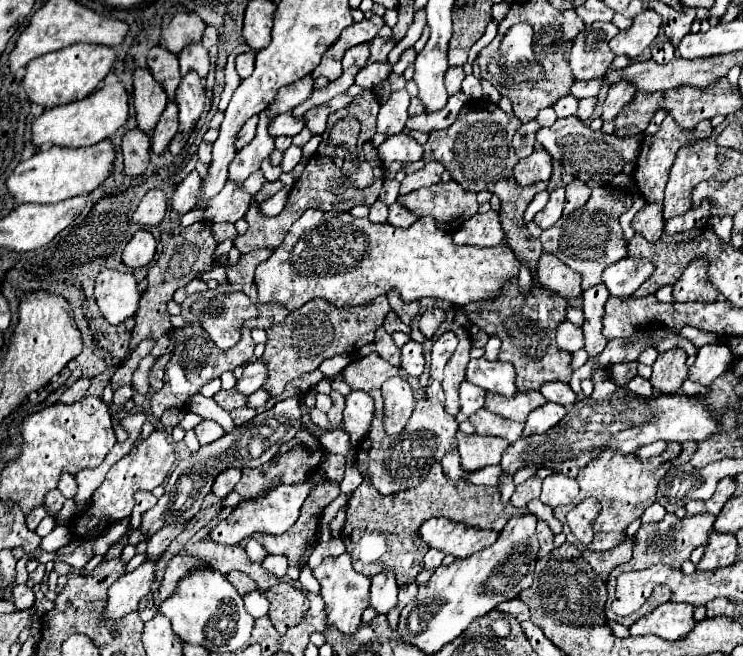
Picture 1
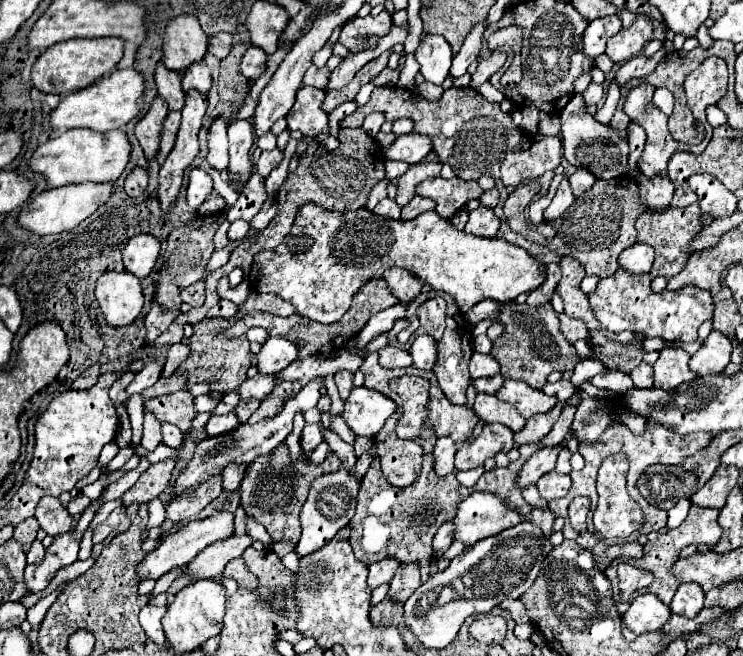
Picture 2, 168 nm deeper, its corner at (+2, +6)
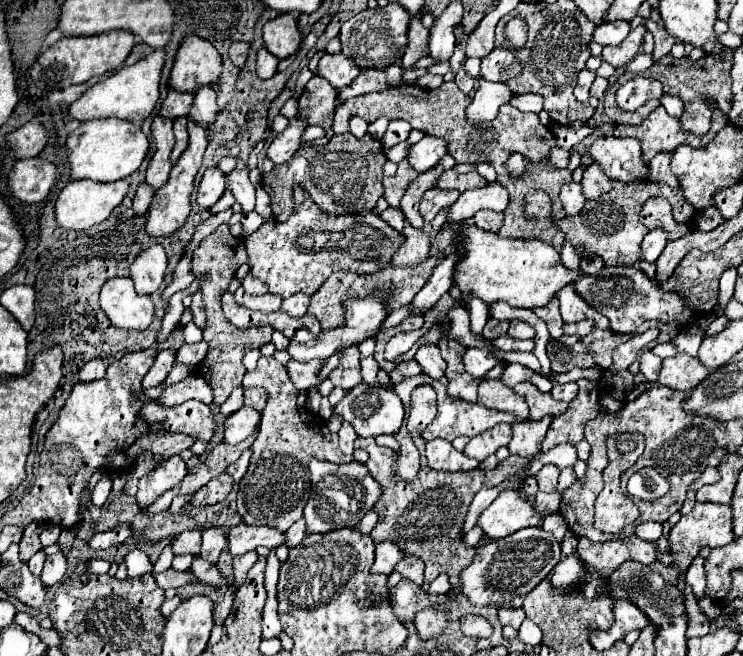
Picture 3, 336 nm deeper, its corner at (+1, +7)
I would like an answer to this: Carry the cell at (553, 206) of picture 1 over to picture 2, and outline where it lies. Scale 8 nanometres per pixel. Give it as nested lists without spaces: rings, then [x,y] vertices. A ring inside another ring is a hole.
[[[562,180],[556,196],[552,198],[552,204],[546,208],[544,212],[544,218],[546,220],[556,220],[558,216],[562,216],[566,212],[566,208],[574,202],[574,194],[572,194],[572,188],[568,184],[568,180]]]

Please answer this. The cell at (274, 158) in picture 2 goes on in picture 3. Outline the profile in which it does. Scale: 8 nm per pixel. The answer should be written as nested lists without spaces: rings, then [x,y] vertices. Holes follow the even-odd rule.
[[[299,117],[291,119],[289,127],[271,141],[271,145],[267,149],[267,157],[275,165],[283,165],[285,161],[289,161],[293,157],[293,153],[301,145],[301,133],[303,133],[303,129],[305,129],[305,125],[303,125],[303,121]]]

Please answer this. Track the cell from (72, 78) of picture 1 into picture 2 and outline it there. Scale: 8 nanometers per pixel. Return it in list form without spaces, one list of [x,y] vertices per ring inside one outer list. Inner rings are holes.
[[[94,38],[94,40],[66,40],[46,48],[34,68],[32,68],[32,84],[44,94],[68,94],[78,92],[90,84],[94,84],[104,74],[112,72],[124,54],[124,40],[120,38]]]

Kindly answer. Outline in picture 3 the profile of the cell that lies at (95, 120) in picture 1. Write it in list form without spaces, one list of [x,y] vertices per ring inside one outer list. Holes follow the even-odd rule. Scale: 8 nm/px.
[[[161,49],[153,51],[145,59],[137,61],[135,65],[121,67],[111,77],[95,83],[77,101],[69,105],[69,117],[81,123],[91,121],[91,119],[105,119],[105,117],[117,117],[131,123],[141,123],[145,117],[151,115],[159,99],[159,77],[161,77],[161,67],[163,67],[163,57],[165,53]]]

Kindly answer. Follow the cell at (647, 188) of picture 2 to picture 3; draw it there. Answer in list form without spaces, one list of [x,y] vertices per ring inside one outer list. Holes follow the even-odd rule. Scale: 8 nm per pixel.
[[[659,153],[659,155],[655,155],[653,161],[649,163],[649,177],[647,177],[647,181],[667,183],[669,187],[679,187],[675,175],[671,173],[669,161],[671,161],[671,153]]]

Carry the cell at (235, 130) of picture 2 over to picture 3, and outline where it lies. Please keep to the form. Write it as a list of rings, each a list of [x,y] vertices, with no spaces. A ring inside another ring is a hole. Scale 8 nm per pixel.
[[[237,159],[237,167],[227,175],[227,185],[237,203],[241,203],[243,213],[255,209],[255,185],[249,181],[249,167],[243,159]]]

